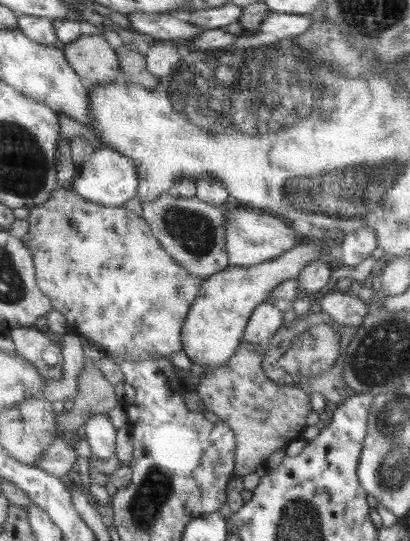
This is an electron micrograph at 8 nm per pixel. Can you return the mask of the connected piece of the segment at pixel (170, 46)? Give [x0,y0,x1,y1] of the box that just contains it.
[145,42,183,78]

